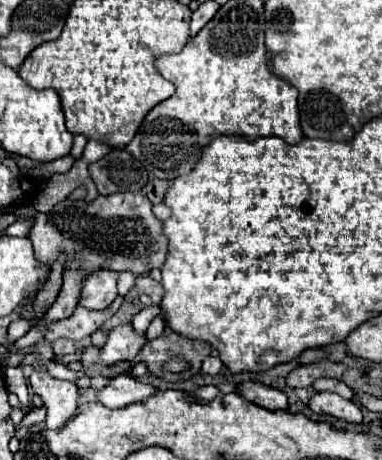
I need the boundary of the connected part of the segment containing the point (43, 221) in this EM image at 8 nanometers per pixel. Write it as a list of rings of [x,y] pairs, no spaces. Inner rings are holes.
[[[142,191],[96,197],[92,203],[66,199],[58,203],[50,213],[36,215],[36,225],[30,231],[30,241],[40,263],[42,253],[46,263],[52,263],[60,255],[60,249],[64,249],[66,255],[62,291],[56,297],[52,309],[44,315],[44,323],[66,319],[74,313],[82,281],[96,269],[110,267],[114,271],[148,275],[152,269],[160,269],[164,265],[168,253],[168,239],[162,233],[162,221],[154,217],[152,203]],[[76,253],[80,253],[80,259],[76,259]]]

